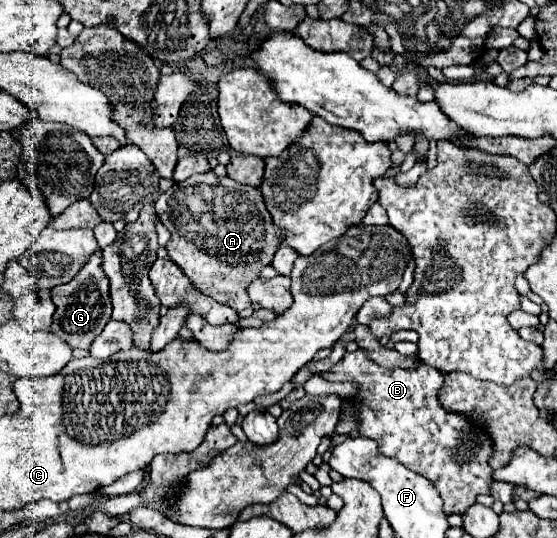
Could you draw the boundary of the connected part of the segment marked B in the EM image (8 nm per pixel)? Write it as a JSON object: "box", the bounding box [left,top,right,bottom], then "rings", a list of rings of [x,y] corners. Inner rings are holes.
{"box":[321,350,493,514],"rings":[[[363,350],[347,352],[329,372],[321,374],[325,380],[355,380],[359,392],[343,400],[343,412],[359,412],[359,432],[379,444],[379,452],[397,460],[405,468],[429,478],[443,500],[443,512],[463,514],[475,504],[479,494],[489,494],[493,482],[493,468],[487,464],[491,456],[491,440],[485,432],[475,432],[459,414],[447,412],[439,406],[437,392],[443,384],[443,374],[421,364],[415,370],[381,368],[367,360]],[[471,444],[471,450],[459,454],[459,448]]]}

